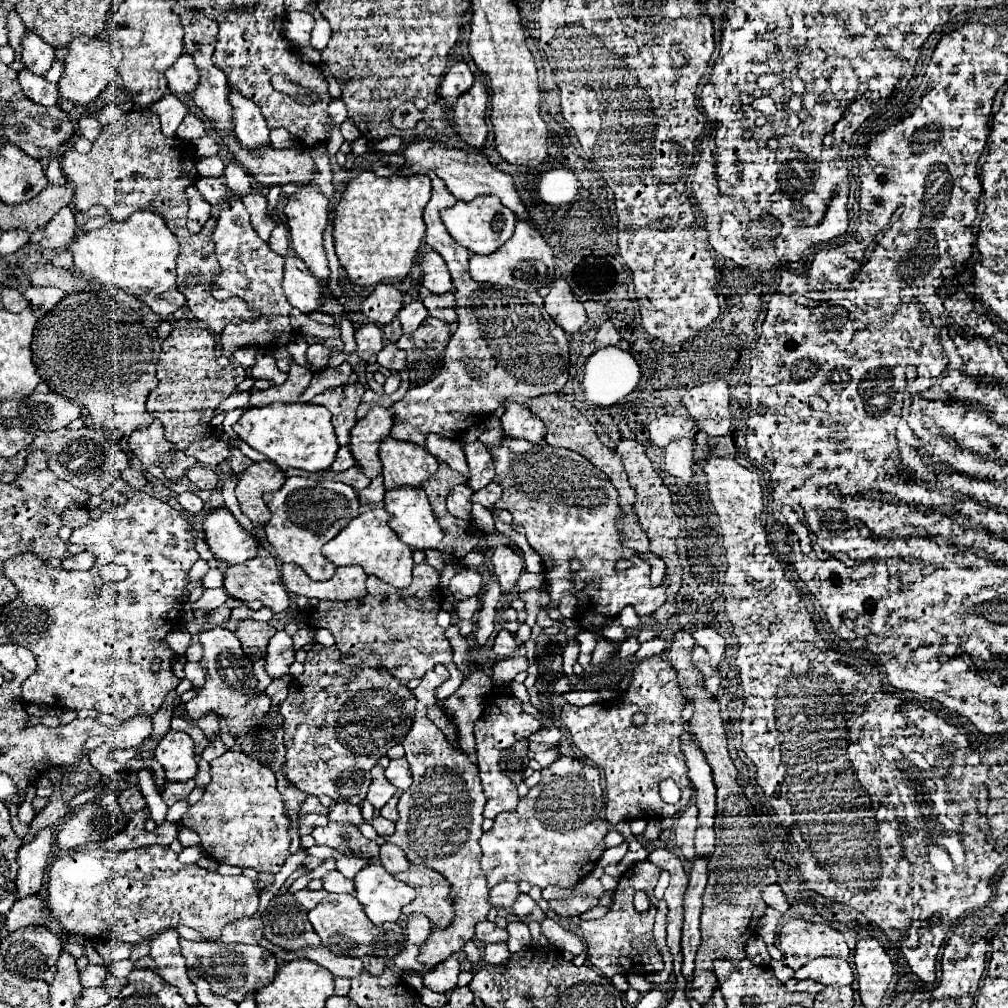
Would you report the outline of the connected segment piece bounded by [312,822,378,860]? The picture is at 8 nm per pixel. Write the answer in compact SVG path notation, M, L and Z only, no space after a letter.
M328 822L328 826L324 826L324 828L314 828L312 836L318 846L330 846L338 852L356 850L356 852L362 852L360 856L366 854L366 856L372 856L374 860L378 860L378 844L372 844L370 840L366 840L360 834L358 826Z

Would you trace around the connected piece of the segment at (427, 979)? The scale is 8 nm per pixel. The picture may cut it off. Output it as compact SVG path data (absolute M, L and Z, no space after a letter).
M450 956L450 960L446 960L446 964L442 964L442 968L434 968L434 972L424 972L422 982L430 990L446 994L456 986L458 974L460 974L458 956Z

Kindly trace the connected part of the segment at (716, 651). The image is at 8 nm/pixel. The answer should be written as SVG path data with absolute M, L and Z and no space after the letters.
M710 626L694 628L692 636L694 636L696 644L702 646L702 648L706 648L706 652L710 654L712 666L718 666L720 658L722 658L722 652L724 652L724 638L714 628L710 628Z

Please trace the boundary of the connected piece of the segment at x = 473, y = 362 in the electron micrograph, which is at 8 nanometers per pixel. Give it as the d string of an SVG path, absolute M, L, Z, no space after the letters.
M432 176L432 198L424 208L424 222L426 222L426 244L434 250L442 250L442 258L450 268L454 286L456 286L456 312L458 312L458 328L448 342L446 350L446 368L430 382L422 386L410 388L400 402L396 402L392 410L392 438L408 440L414 444L426 442L426 434L434 432L438 436L454 438L462 430L468 430L476 420L484 420L490 416L492 410L502 406L506 400L514 400L518 404L526 404L530 398L560 392L568 380L568 336L564 330L552 320L552 316L544 310L544 300L538 292L518 292L512 288L492 286L474 282L468 274L468 252L462 248L446 230L444 222L440 220L440 212L454 204L456 198L448 192L438 176Z

